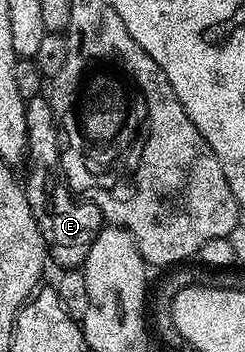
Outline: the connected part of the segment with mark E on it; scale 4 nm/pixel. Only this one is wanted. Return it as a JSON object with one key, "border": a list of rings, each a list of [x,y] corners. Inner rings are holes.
{"border":[[[46,96],[26,99],[26,157],[25,169],[30,169],[30,175],[24,178],[24,189],[28,204],[34,209],[34,218],[42,230],[42,239],[46,242],[49,257],[58,268],[78,268],[88,256],[88,248],[92,248],[92,240],[100,233],[104,225],[104,211],[94,202],[79,200],[69,186],[60,177],[60,127],[54,117],[54,107]]]}

